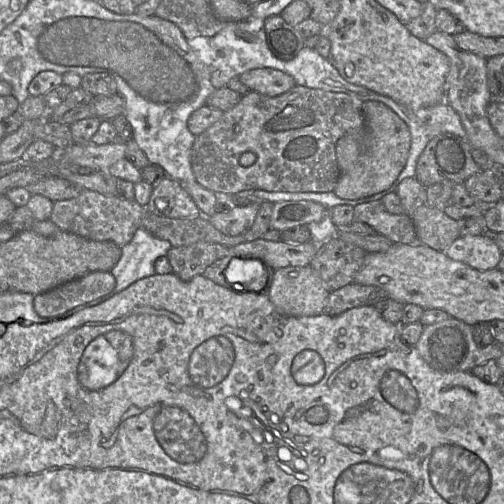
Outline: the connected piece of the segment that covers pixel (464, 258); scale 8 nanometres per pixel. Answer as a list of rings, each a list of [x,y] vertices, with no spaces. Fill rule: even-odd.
[[[484,234],[459,237],[444,253],[480,271],[497,268],[503,254],[497,244]]]

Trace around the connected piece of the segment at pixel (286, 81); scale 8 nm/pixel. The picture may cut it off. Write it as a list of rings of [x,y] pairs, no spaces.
[[[271,68],[252,69],[241,74],[238,79],[250,91],[269,97],[283,94],[296,85],[290,75]]]

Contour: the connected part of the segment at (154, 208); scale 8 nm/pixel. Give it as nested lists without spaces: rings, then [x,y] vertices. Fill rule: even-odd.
[[[165,176],[152,186],[151,197],[145,207],[146,211],[168,218],[197,218],[202,215],[179,181]]]

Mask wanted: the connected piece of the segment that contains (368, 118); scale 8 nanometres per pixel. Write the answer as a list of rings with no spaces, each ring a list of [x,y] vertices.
[[[365,101],[363,135],[345,135],[336,143],[340,177],[333,192],[342,199],[356,200],[388,189],[406,165],[411,145],[406,123],[389,107],[378,101]]]

